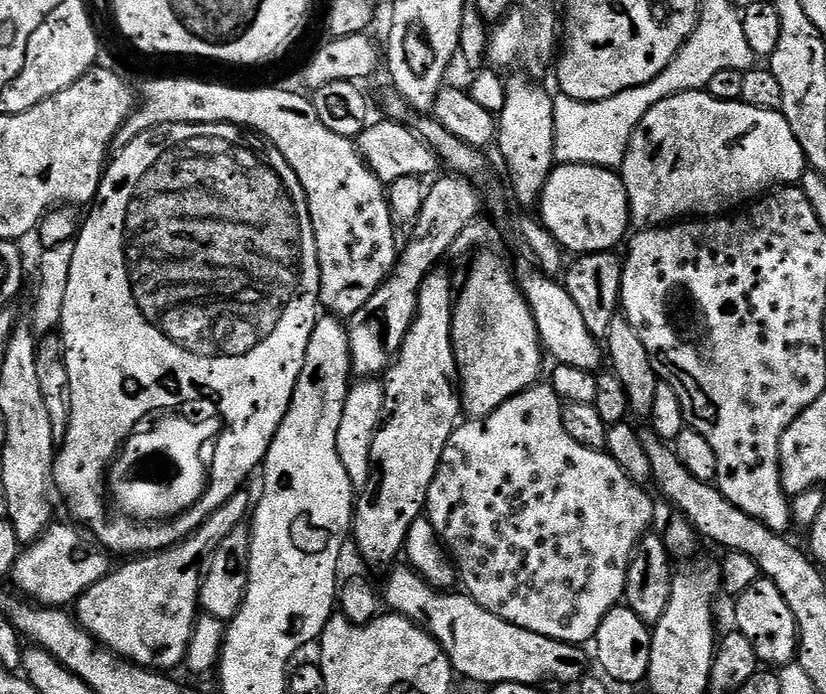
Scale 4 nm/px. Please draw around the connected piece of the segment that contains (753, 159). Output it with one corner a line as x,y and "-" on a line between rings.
701,90
671,96
662,102
658,102
648,111
646,118
642,118
642,122
630,138
630,146
626,150
626,158
622,169
622,179
628,195
628,214
631,223
637,229
647,230
671,225
681,218
715,218
743,205
745,202
751,201
753,198
759,197
761,194
767,193
769,190
775,189
777,186
799,185
803,181
805,171
806,161
802,154
802,146
798,146
798,138
794,138
794,130
790,130
790,122
786,122
783,112
779,110
758,110
740,100
719,100
706,90

